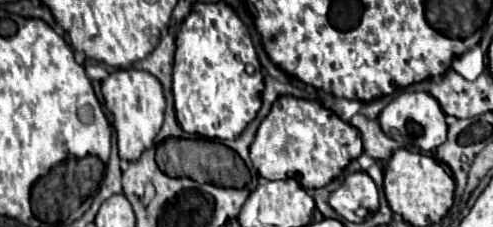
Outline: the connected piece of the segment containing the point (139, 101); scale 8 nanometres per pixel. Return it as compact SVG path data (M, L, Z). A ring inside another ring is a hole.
M130 67L110 73L102 81L101 91L108 111L114 115L114 129L120 157L126 161L136 161L144 149L150 149L154 145L154 137L162 127L164 119L162 85L148 71Z

